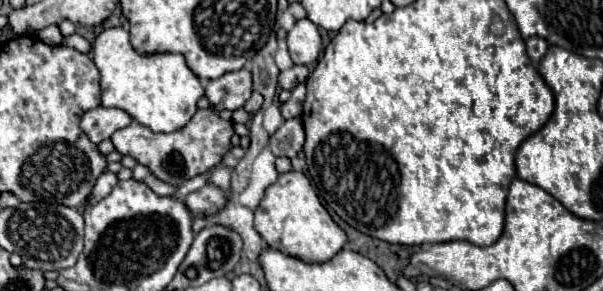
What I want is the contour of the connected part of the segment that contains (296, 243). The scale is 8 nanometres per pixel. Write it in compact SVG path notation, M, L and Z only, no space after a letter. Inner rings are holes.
M296 170L280 174L278 180L266 188L254 212L254 228L270 248L282 248L282 252L302 256L302 260L330 260L330 256L340 252L346 244L346 232L338 228L328 210L320 204L308 178Z

